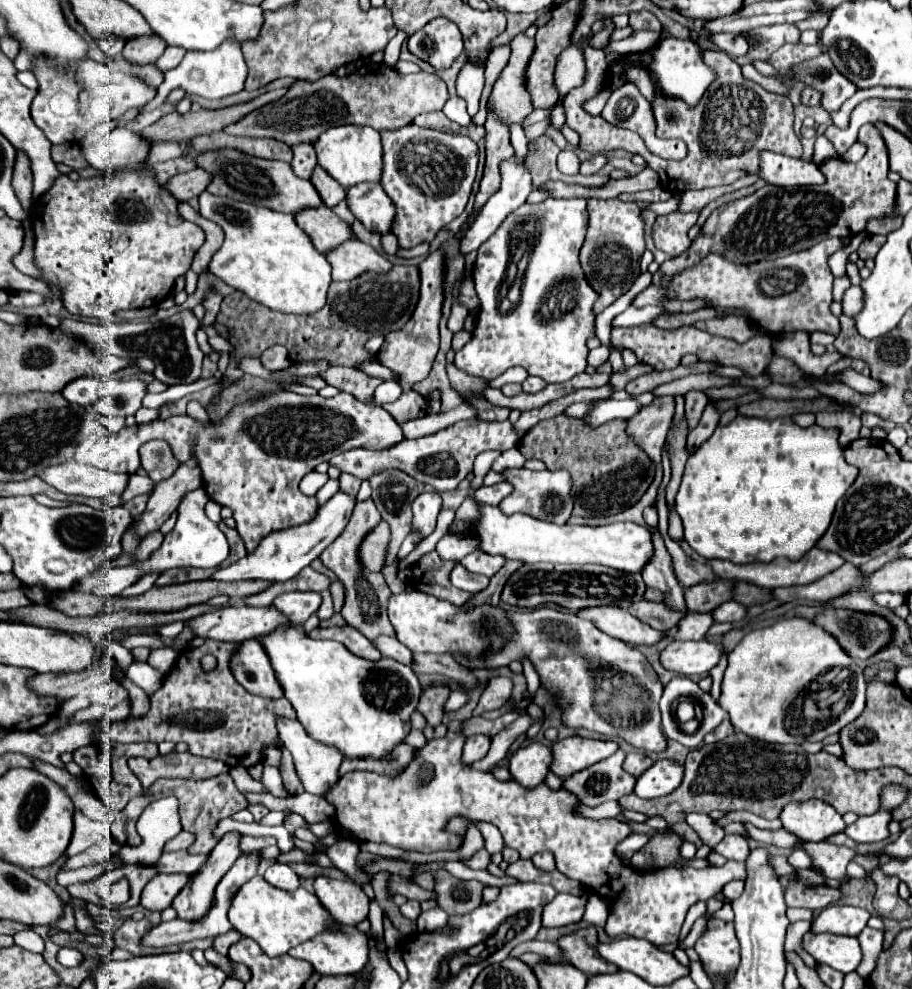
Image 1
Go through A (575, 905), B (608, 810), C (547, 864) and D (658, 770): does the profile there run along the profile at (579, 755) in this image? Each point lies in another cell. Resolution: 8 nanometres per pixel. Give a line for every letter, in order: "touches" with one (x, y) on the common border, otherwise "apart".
A: apart
B: apart
C: apart
D: apart

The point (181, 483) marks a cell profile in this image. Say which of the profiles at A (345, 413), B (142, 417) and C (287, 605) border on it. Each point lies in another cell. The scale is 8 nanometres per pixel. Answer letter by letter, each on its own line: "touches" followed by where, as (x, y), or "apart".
A: touches (198, 464)
B: apart
C: apart

